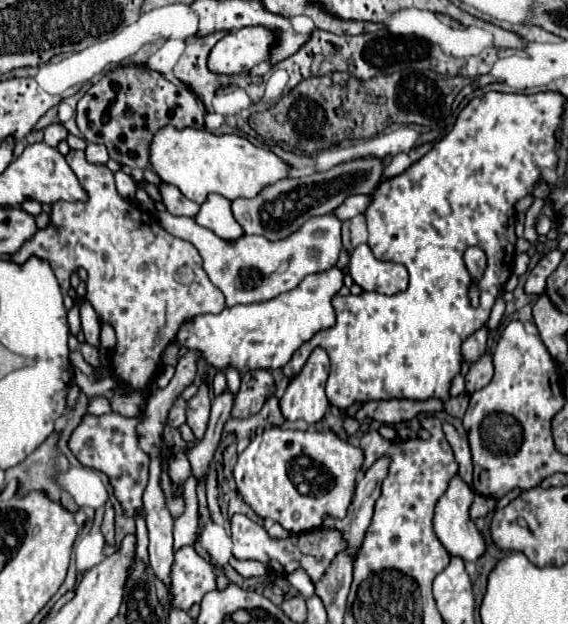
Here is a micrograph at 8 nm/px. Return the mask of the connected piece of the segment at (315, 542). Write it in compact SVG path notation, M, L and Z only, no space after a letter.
M234 515L232 517L232 541L234 541L232 555L236 559L256 559L266 565L268 565L268 561L276 559L276 561L280 561L280 565L284 567L286 573L302 567L310 575L310 579L316 583L324 575L324 571L328 569L334 555L338 551L344 550L346 543L342 534L337 530L324 527L315 530L318 531L304 531L304 533L292 535L288 539L272 539L264 527L250 521L246 515Z

